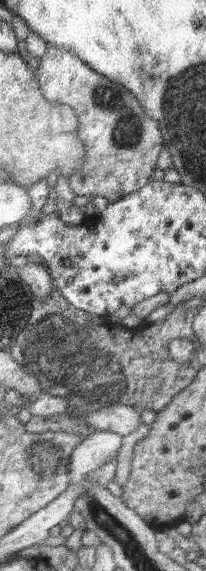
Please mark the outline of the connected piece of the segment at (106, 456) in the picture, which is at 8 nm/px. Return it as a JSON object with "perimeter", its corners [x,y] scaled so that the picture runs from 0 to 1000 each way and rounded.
{"perimeter":[[[544,755],[451,757],[340,799],[340,830],[354,842],[388,842],[432,828],[519,813],[597,781],[597,764]]]}

